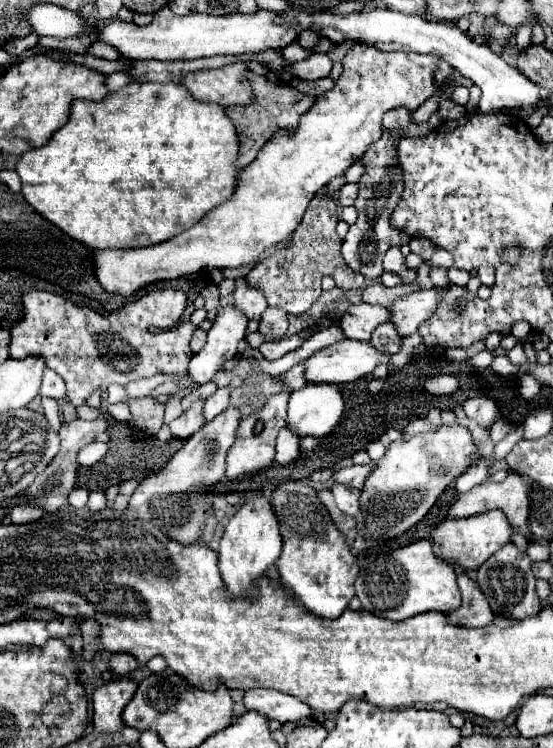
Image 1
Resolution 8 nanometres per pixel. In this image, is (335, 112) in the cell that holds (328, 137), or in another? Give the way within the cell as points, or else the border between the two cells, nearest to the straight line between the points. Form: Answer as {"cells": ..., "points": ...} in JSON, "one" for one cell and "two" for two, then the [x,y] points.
{"cells":"one","points":[[325,125]]}

